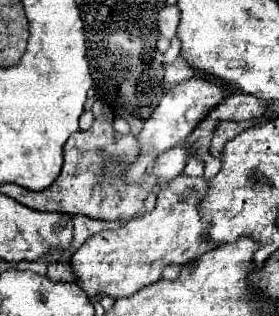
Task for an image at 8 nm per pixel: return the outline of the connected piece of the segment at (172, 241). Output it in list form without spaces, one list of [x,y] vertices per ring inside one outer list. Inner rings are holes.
[[[180,174],[160,188],[156,208],[152,212],[132,218],[118,230],[104,230],[88,238],[86,244],[72,256],[72,266],[78,276],[76,284],[82,286],[92,300],[100,294],[124,298],[136,294],[144,286],[150,286],[154,280],[160,280],[166,266],[192,262],[212,250],[216,244],[208,240],[208,224],[202,222],[198,210],[198,202],[206,196],[206,188],[206,178]]]

